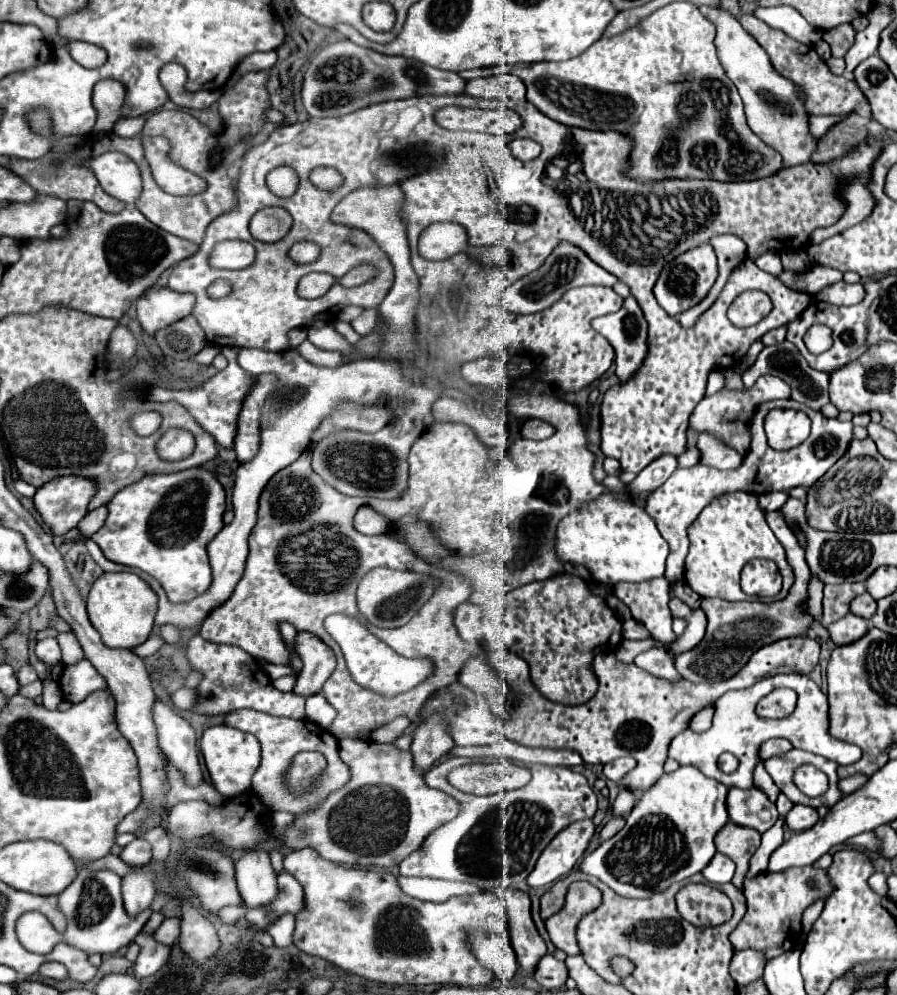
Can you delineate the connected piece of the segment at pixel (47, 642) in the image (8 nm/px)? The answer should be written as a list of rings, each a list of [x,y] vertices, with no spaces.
[[[45,638],[41,642],[37,642],[35,654],[41,662],[45,662],[47,666],[57,666],[61,664],[61,648],[57,644],[55,638]]]

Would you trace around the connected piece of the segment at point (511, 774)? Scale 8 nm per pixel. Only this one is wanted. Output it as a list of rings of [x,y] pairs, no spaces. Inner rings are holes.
[[[497,760],[491,764],[465,764],[453,768],[447,776],[449,784],[465,794],[487,796],[503,790],[515,790],[529,782],[529,768],[509,760]]]

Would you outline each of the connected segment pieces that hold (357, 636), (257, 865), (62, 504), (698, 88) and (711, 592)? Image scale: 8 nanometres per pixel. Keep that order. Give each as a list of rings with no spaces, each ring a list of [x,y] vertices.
[[[331,614],[325,620],[325,630],[339,644],[353,680],[365,688],[371,688],[371,690],[383,694],[383,696],[401,694],[401,692],[417,686],[419,682],[423,682],[433,672],[433,666],[427,658],[399,656],[385,642],[381,642],[377,636],[373,636],[357,618],[349,618],[345,614]]]
[[[249,850],[235,864],[235,882],[241,900],[247,908],[265,906],[277,898],[277,874],[273,872],[269,854],[265,850]]]
[[[63,476],[41,486],[33,502],[51,534],[67,534],[69,530],[77,528],[81,518],[89,512],[87,504],[95,492],[97,482],[91,478]]]
[[[671,2],[627,32],[613,38],[601,38],[573,60],[513,64],[507,66],[507,72],[525,82],[527,100],[537,110],[561,124],[633,134],[635,148],[629,156],[631,178],[711,178],[737,182],[773,176],[783,168],[783,158],[747,126],[741,96],[733,82],[729,82],[717,58],[713,42],[715,32],[717,28],[703,18],[695,4]]]
[[[733,492],[725,494],[723,498],[715,498],[689,526],[688,537],[690,545],[685,562],[685,580],[699,596],[721,596],[721,599],[730,602],[751,600],[739,586],[741,568],[751,558],[769,558],[779,566],[783,578],[782,589],[775,597],[767,598],[767,602],[787,596],[793,584],[793,570],[787,564],[783,546],[767,526],[765,512],[759,508],[757,496]]]

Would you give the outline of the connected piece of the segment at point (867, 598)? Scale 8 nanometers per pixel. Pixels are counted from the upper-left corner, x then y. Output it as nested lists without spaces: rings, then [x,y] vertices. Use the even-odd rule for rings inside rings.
[[[861,594],[851,602],[851,612],[867,620],[875,614],[875,610],[877,610],[877,600],[871,594]]]

